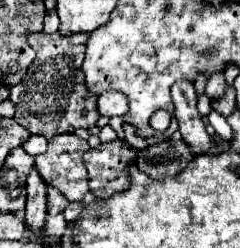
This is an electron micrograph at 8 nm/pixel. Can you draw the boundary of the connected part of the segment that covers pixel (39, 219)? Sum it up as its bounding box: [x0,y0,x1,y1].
[26,166,48,232]

